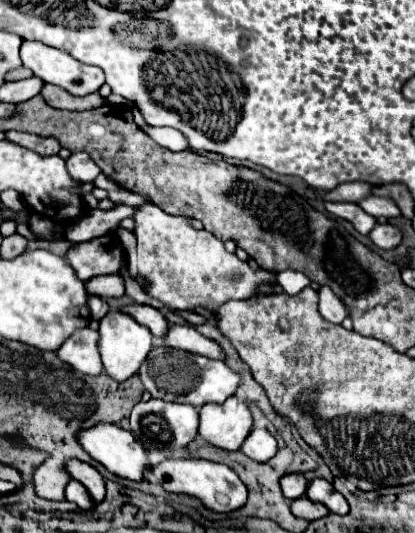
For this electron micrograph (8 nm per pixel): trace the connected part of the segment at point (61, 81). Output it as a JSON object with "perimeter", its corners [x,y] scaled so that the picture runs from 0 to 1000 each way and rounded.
{"perimeter":[[[58,77],[48,107],[58,126],[77,129],[87,144],[140,159],[173,178],[212,178],[251,159],[251,133],[241,133],[241,126],[202,122],[173,103],[106,81]]]}

